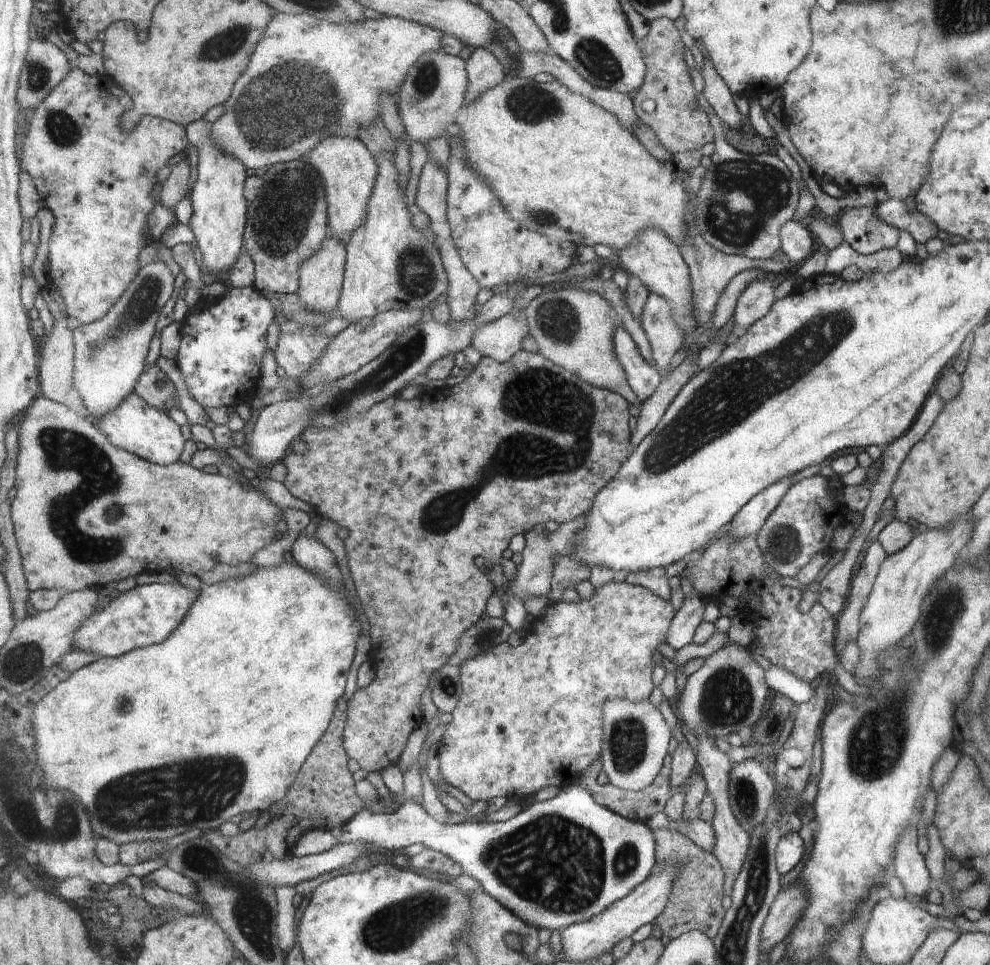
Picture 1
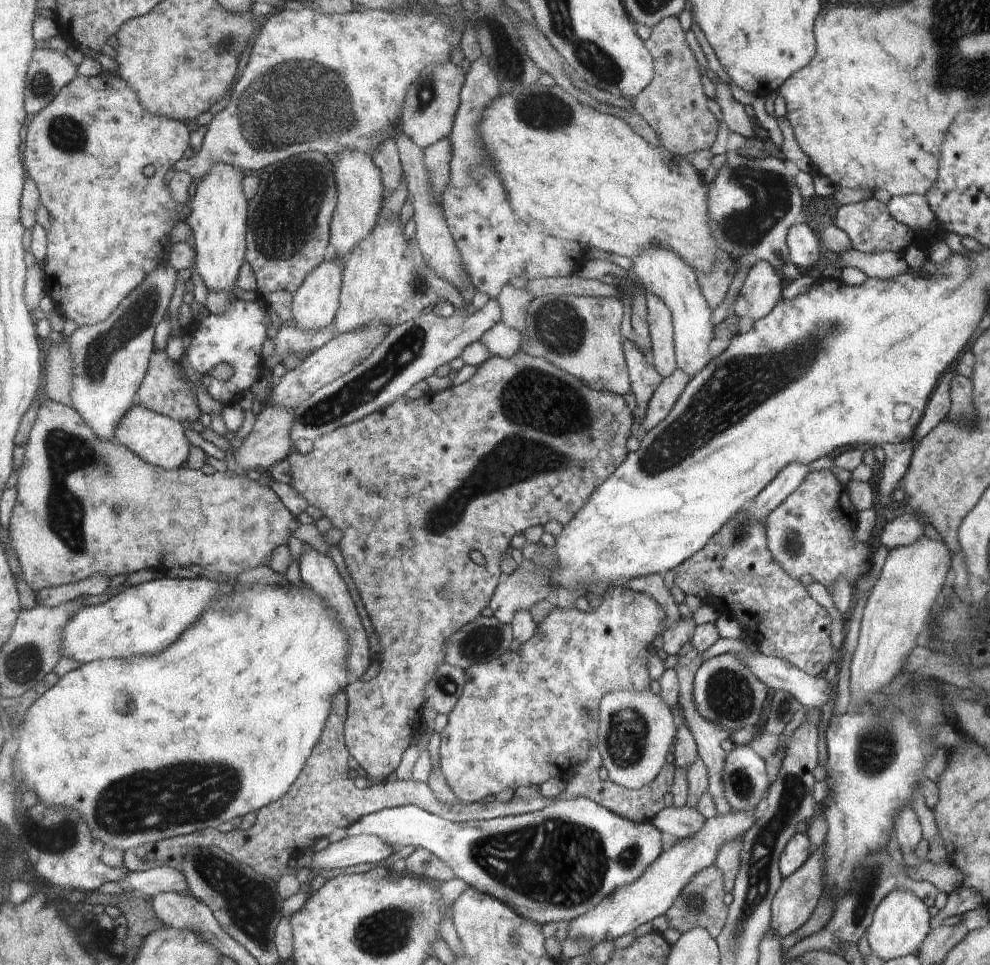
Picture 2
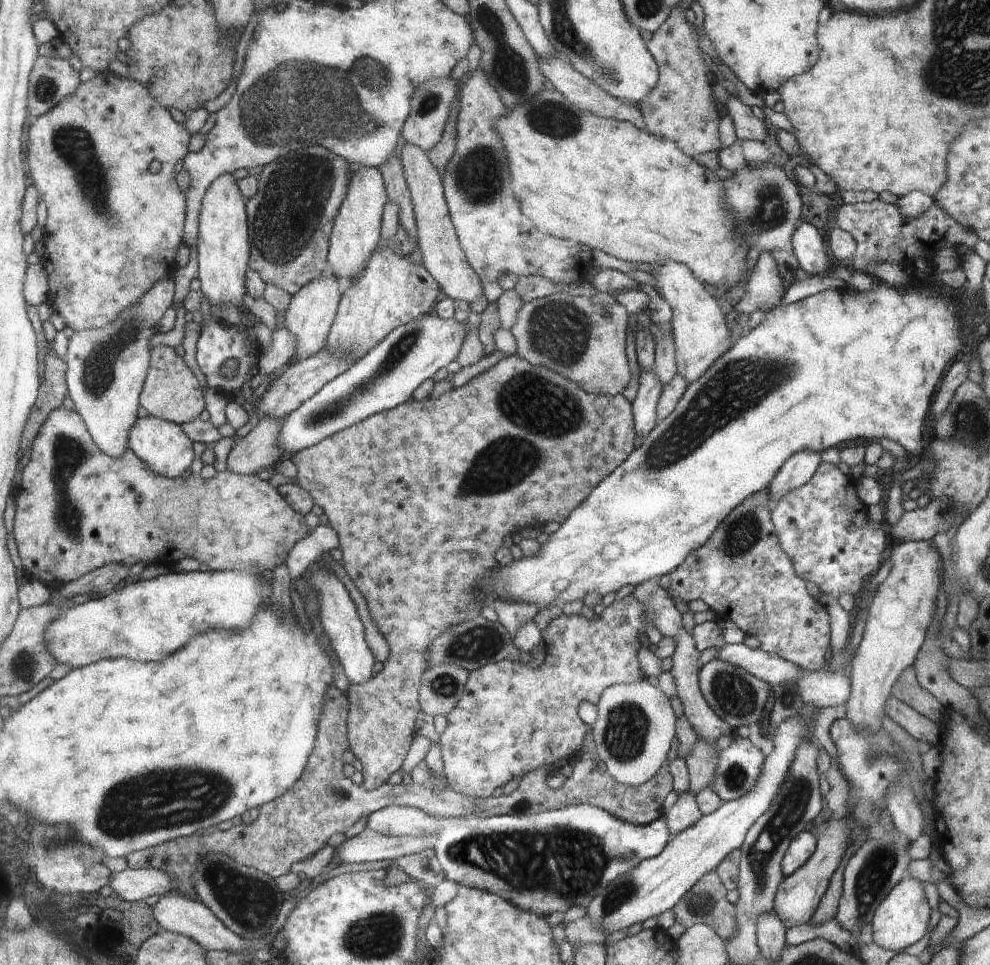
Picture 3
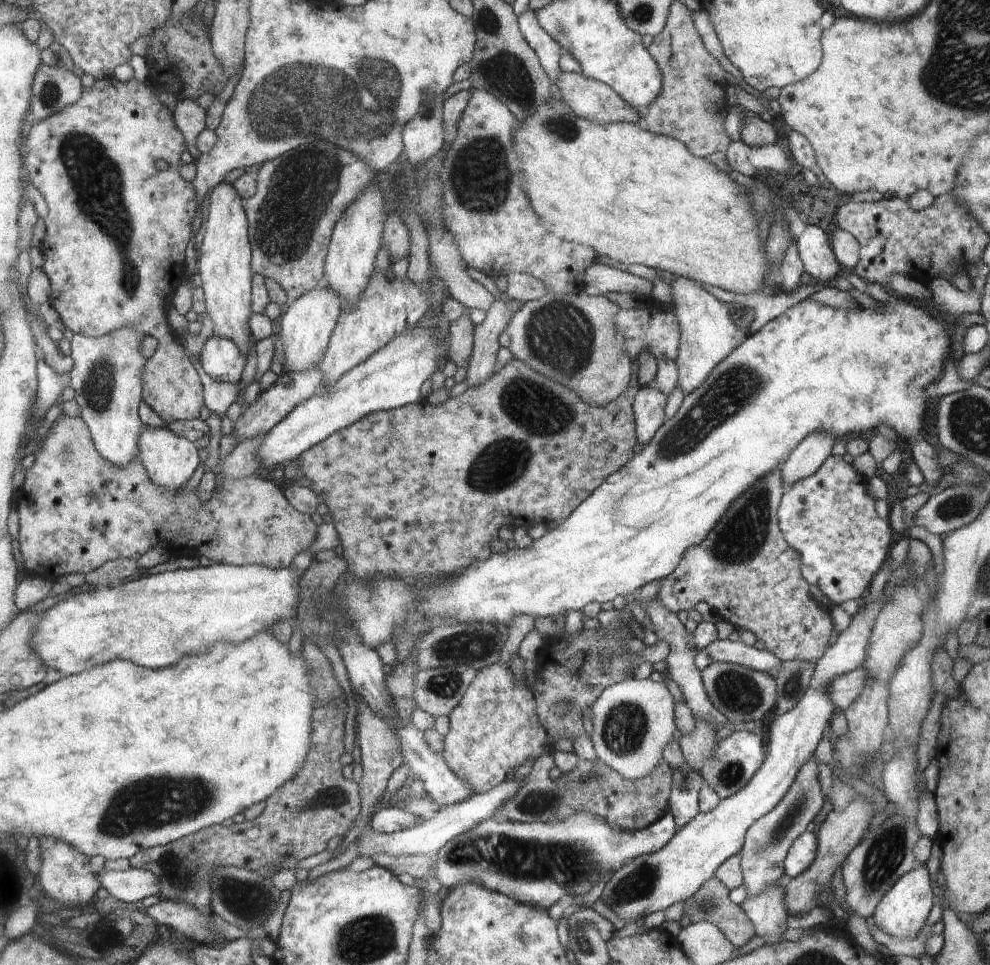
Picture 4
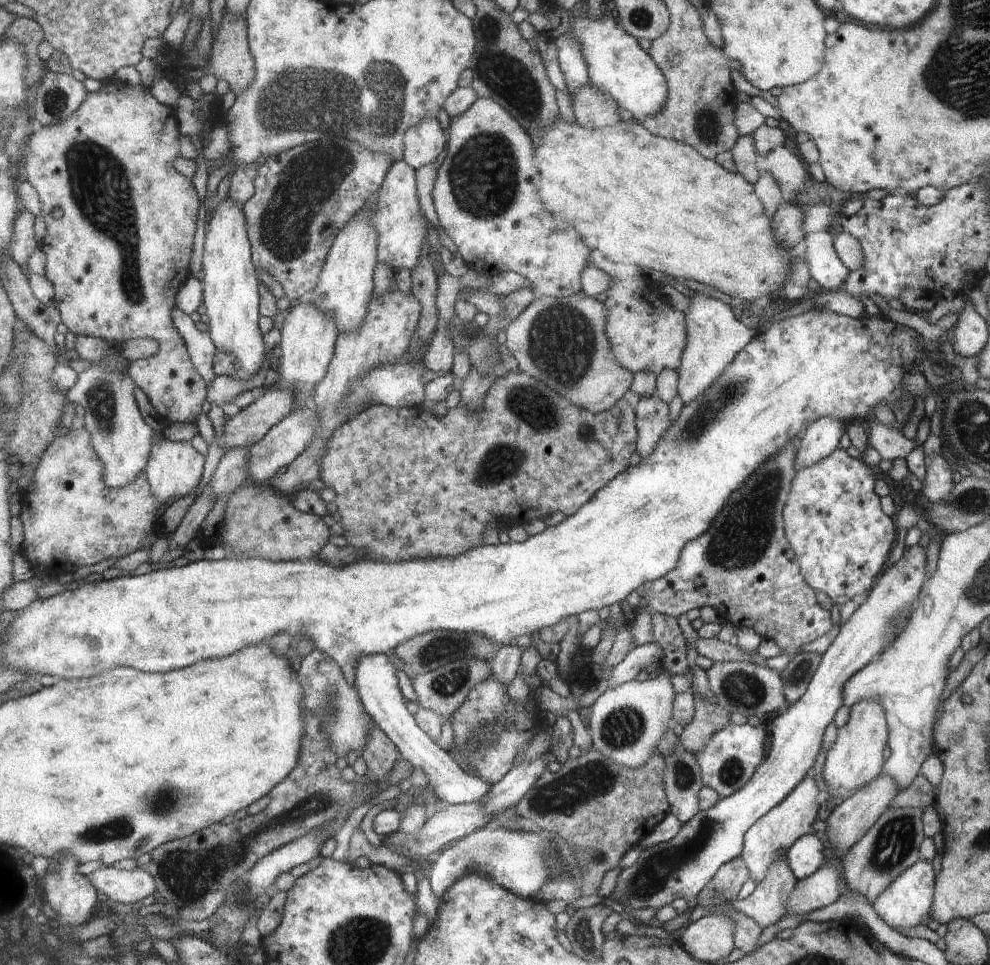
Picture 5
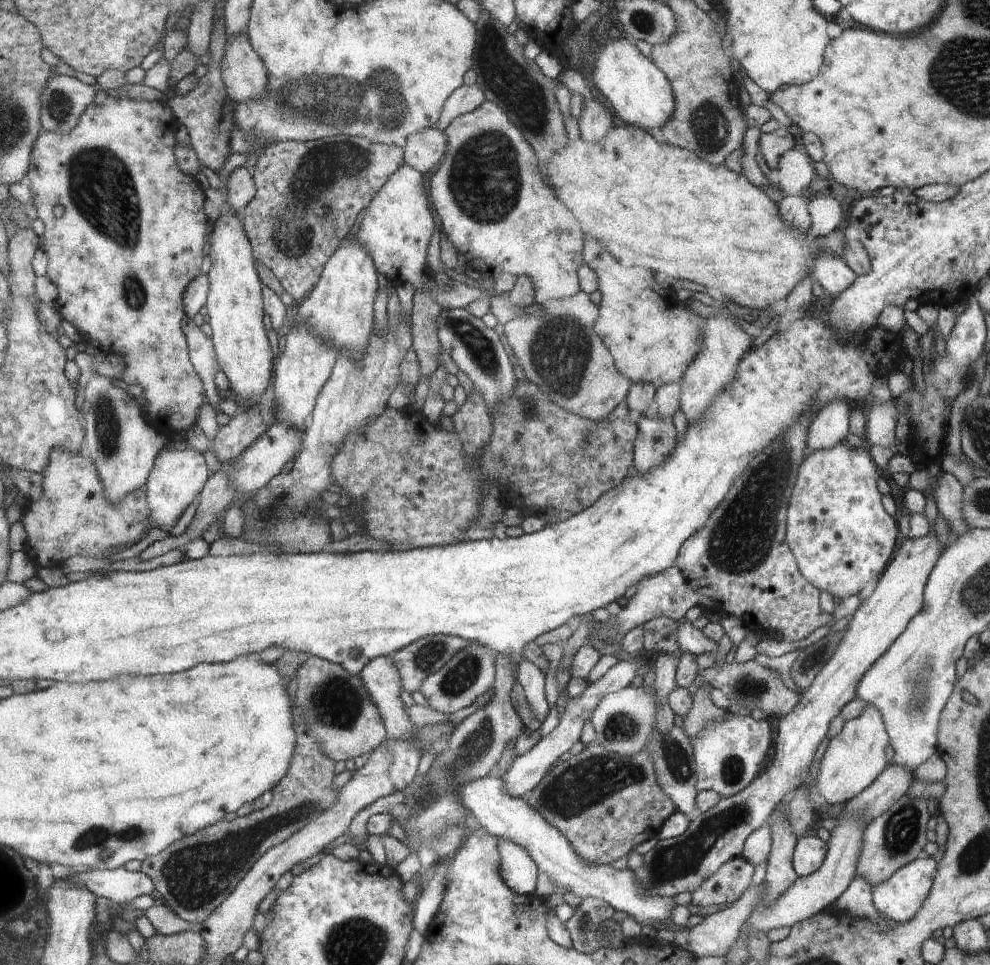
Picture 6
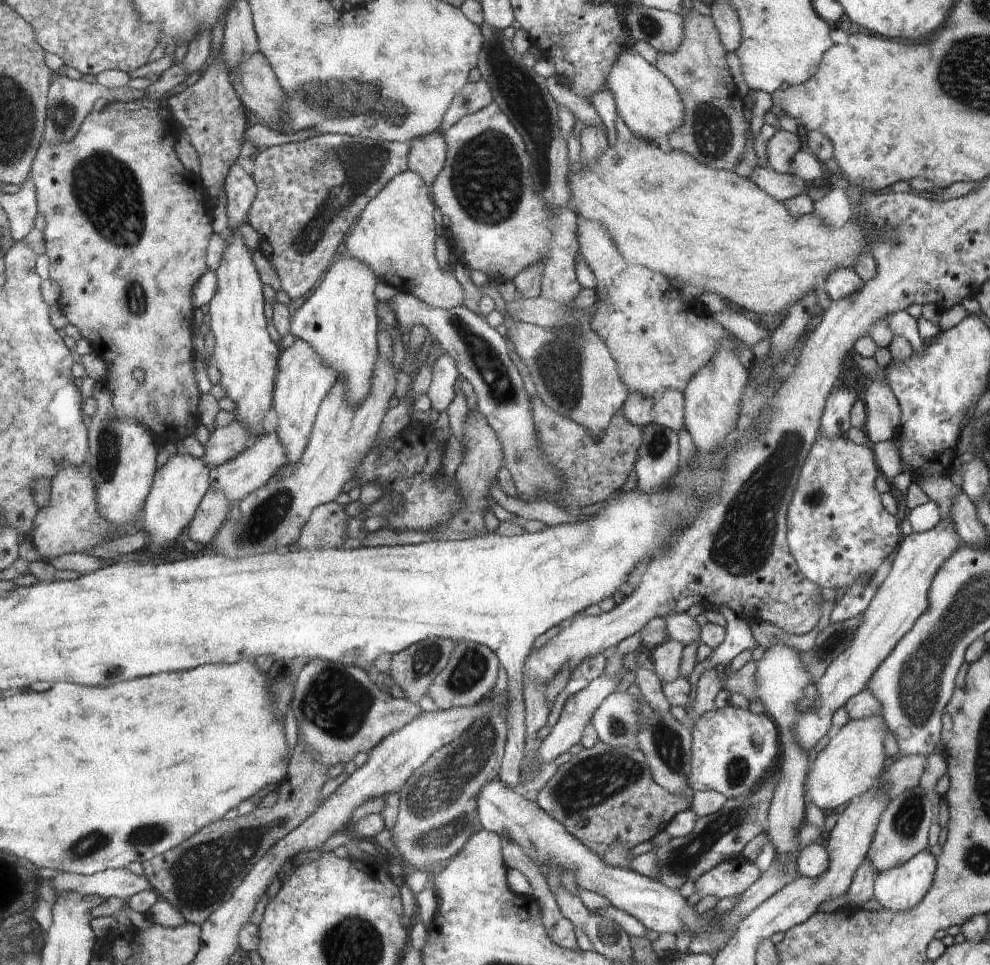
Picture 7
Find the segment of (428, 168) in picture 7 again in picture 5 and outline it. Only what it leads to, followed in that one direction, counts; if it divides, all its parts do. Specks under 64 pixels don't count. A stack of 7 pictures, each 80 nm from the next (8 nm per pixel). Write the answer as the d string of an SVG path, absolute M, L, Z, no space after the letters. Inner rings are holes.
M426 117L404 136L402 165L413 169L430 164L448 146L448 133L442 118Z

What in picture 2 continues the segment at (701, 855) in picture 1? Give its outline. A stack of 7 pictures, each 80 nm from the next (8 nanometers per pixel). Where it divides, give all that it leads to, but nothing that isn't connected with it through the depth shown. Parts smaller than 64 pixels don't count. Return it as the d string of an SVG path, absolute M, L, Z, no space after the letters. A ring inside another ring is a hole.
M708 865L700 872L693 874L692 881L685 886L677 900L673 902L672 908L665 913L668 926L685 933L694 927L705 928L712 938L716 938L724 928L729 906L724 903L725 880L722 871L715 865Z

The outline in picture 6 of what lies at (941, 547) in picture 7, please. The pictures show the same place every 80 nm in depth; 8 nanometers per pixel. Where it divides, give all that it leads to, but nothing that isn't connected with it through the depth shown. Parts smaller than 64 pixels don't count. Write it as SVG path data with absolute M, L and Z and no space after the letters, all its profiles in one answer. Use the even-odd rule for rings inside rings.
M928 533L926 536L917 539L904 538L902 546L898 547L898 552L890 562L889 568L884 574L881 574L876 582L876 586L870 594L864 598L864 602L853 612L848 629L840 639L839 645L834 654L826 661L822 670L814 677L810 686L802 692L801 701L794 707L790 714L783 715L776 726L775 750L770 761L770 766L766 767L746 788L735 794L733 797L721 798L714 808L696 815L689 829L680 837L671 839L662 839L643 855L642 866L636 868L635 879L643 889L643 894L650 892L651 897L669 897L674 898L680 892L693 893L700 889L702 884L709 880L713 874L718 872L725 862L733 858L740 857L744 852L744 844L759 826L769 820L779 803L782 803L791 793L796 792L805 780L808 780L810 764L814 758L816 748L828 734L830 722L841 714L854 698L856 698L857 686L862 677L868 672L874 662L880 660L893 642L905 632L908 624L921 612L924 605L924 588L928 584L930 573L933 572L934 565L938 557L941 556L942 548L938 543L934 533Z

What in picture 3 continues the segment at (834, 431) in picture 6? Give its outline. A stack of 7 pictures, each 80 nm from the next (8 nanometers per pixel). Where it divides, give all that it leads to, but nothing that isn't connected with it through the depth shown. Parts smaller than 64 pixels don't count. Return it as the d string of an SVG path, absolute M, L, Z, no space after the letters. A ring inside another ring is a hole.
M800 451L788 458L767 486L767 493L772 495L772 508L787 492L807 483L820 463L821 453L810 451Z

